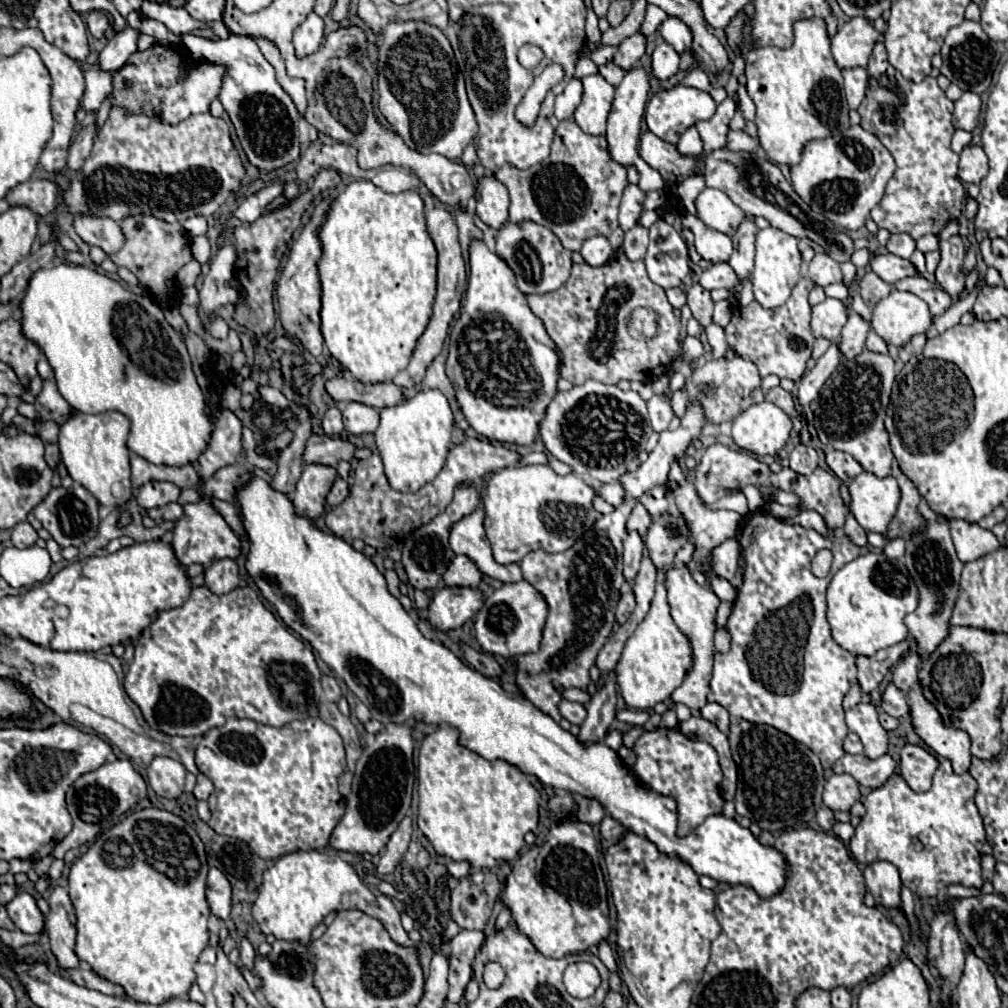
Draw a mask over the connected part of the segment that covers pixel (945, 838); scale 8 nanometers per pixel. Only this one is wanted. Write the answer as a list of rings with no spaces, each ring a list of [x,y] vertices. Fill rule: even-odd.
[[[940,757],[934,783],[926,793],[910,793],[906,781],[892,775],[866,801],[866,815],[850,839],[850,853],[862,865],[884,859],[898,867],[902,883],[920,897],[938,895],[950,883],[982,889],[980,847],[986,841],[982,817],[974,805],[977,783],[970,773],[956,775],[948,759]]]

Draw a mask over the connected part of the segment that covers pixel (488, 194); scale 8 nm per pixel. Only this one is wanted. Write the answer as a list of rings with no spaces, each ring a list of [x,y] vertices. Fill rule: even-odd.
[[[484,175],[476,185],[476,213],[492,229],[508,221],[508,189],[494,175]]]

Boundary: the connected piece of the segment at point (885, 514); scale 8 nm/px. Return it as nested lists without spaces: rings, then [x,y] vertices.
[[[862,471],[850,483],[850,509],[864,531],[884,533],[886,525],[896,513],[900,501],[900,489],[894,477],[876,477]]]

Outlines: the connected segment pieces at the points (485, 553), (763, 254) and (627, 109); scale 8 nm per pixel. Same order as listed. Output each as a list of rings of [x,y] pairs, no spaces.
[[[476,509],[476,513],[470,513],[468,517],[460,519],[450,533],[450,545],[454,549],[454,553],[466,555],[470,557],[478,569],[482,571],[482,575],[488,575],[500,583],[518,583],[522,581],[522,569],[518,563],[512,565],[498,565],[492,549],[490,549],[490,541],[484,533],[484,511]]]
[[[766,227],[756,233],[756,267],[752,273],[752,285],[754,285],[754,297],[764,309],[774,309],[788,301],[790,291],[800,279],[800,267],[802,267],[802,257],[798,251],[796,237],[776,227]]]
[[[634,67],[626,73],[624,81],[616,87],[616,97],[612,103],[612,111],[608,117],[608,129],[606,129],[606,141],[608,141],[608,153],[610,157],[624,165],[624,167],[636,167],[640,181],[638,185],[642,187],[642,191],[652,191],[652,189],[664,189],[664,179],[660,175],[660,171],[652,169],[638,153],[638,137],[640,137],[640,121],[644,115],[644,107],[646,107],[646,99],[648,99],[648,75],[642,67]]]

